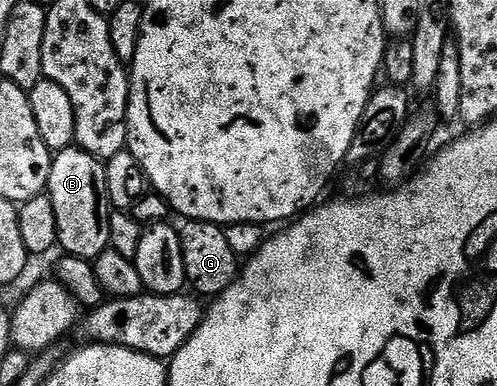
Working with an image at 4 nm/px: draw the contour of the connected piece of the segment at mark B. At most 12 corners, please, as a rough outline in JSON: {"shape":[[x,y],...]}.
{"shape":[[60,150],[47,173],[58,249],[105,249],[101,162]]}

